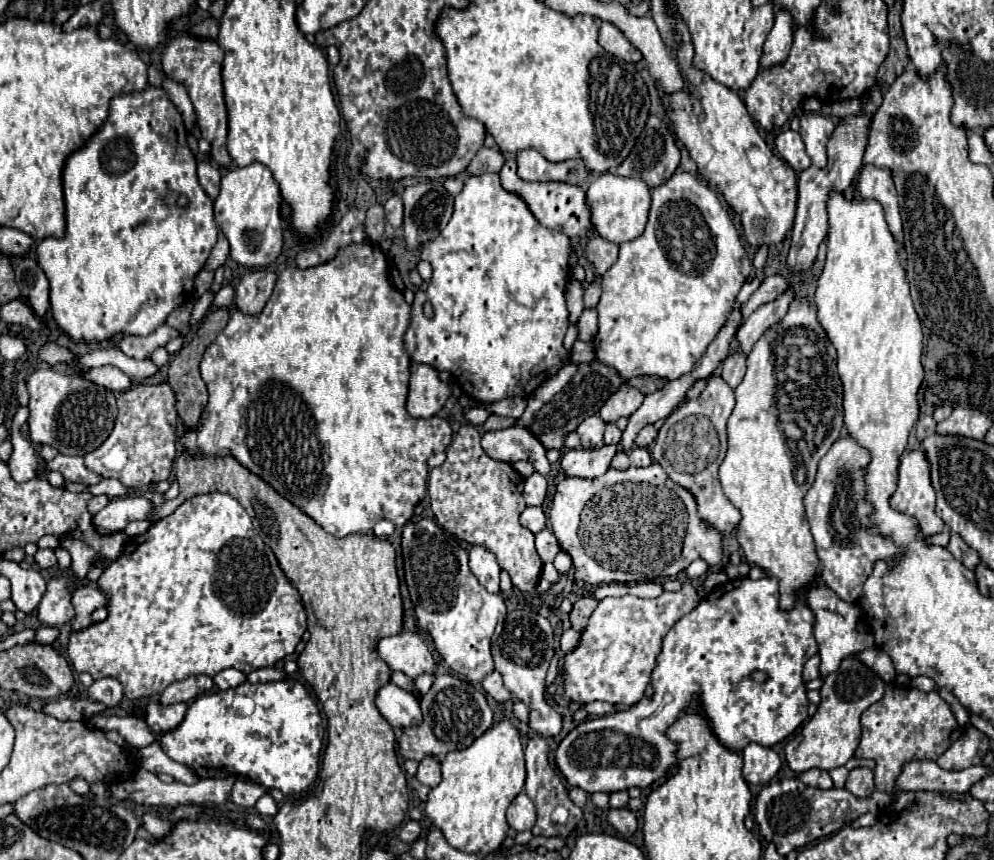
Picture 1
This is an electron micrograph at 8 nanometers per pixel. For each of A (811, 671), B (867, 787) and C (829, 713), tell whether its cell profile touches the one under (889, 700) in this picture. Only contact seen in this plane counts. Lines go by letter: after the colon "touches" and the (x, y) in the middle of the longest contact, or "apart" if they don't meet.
A: apart
B: touches (873, 779)
C: touches (861, 716)

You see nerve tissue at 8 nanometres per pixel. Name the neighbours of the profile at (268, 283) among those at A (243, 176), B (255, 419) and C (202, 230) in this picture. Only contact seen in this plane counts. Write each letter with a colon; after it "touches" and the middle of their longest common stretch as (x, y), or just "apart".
A: touches (255, 268)
B: touches (266, 301)
C: apart

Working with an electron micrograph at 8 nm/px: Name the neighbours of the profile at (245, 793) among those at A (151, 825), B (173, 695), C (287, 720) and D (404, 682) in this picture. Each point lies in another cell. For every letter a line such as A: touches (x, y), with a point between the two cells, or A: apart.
A: apart
B: apart
C: touches (257, 784)
D: apart

